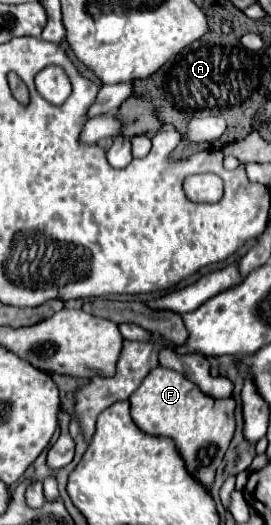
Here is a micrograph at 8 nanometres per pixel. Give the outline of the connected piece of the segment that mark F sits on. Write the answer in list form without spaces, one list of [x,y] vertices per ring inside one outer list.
[[[157,366],[145,376],[143,384],[131,394],[131,416],[143,432],[173,438],[187,464],[187,470],[203,486],[211,486],[217,468],[221,466],[223,456],[235,434],[233,398],[213,398],[201,392],[197,384],[193,384],[177,370]]]

